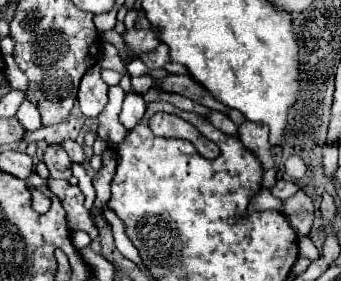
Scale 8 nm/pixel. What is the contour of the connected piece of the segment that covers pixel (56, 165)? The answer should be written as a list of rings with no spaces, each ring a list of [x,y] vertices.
[[[60,143],[50,145],[50,147],[44,151],[42,161],[44,161],[46,167],[50,169],[50,177],[52,177],[52,179],[68,179],[68,177],[72,175],[72,171],[70,171],[72,161],[70,161],[68,153],[62,149]]]

